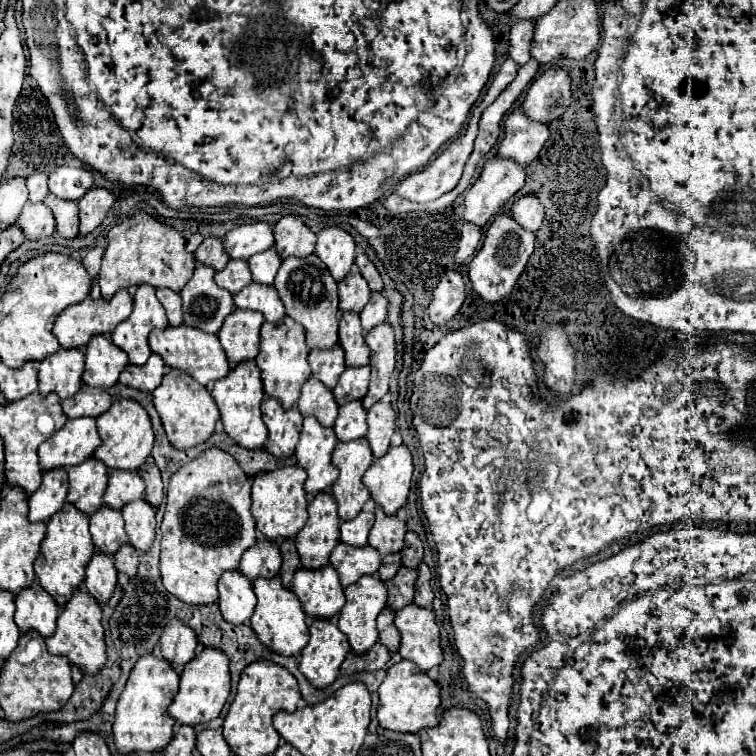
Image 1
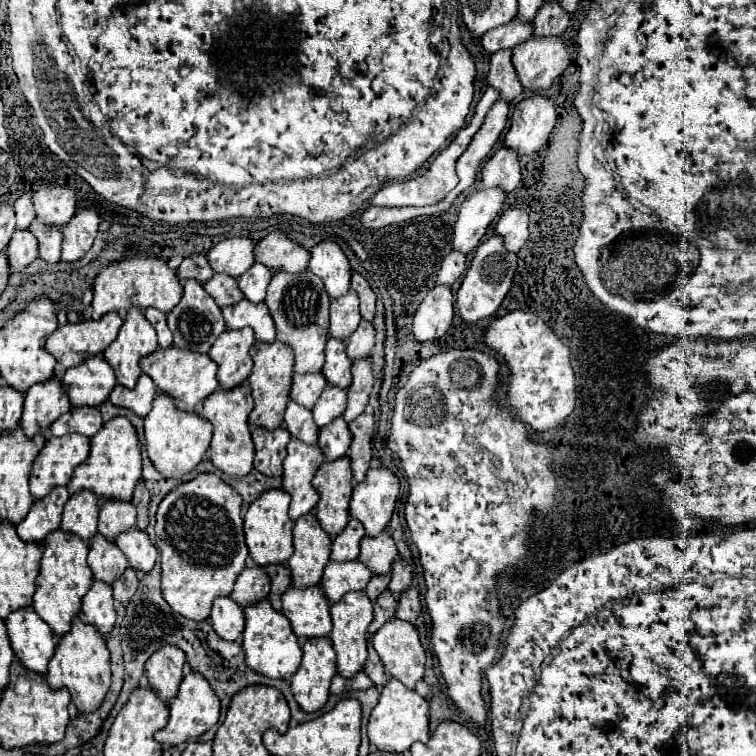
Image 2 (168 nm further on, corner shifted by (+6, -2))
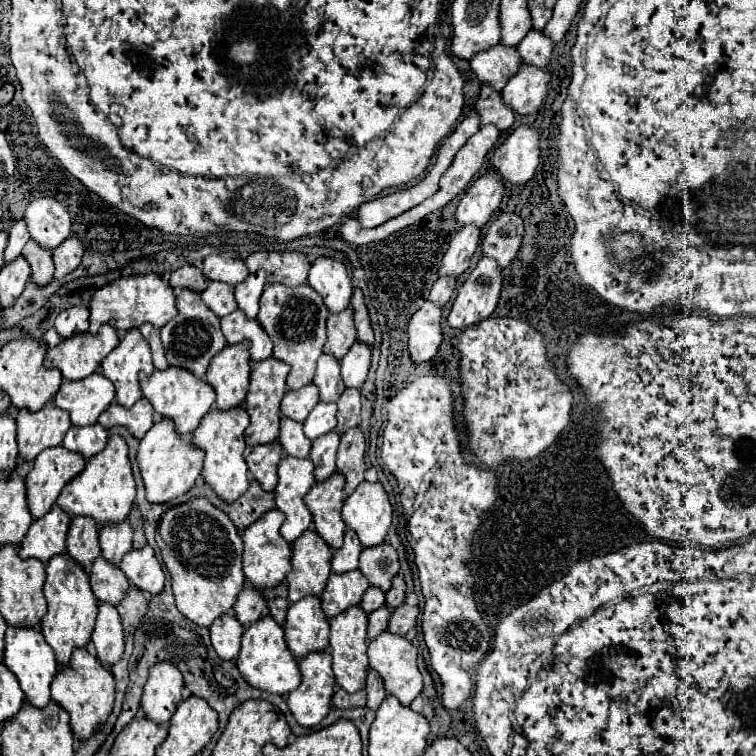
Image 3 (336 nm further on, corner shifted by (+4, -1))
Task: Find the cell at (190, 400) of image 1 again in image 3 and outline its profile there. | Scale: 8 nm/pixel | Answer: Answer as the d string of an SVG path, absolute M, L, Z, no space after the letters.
M158 417L152 429L140 439L136 459L146 485L146 499L150 503L170 503L194 485L196 477L202 473L204 453L200 453L200 449L192 445L192 441L184 439L184 435L176 433L176 427L172 425L172 421L168 421L168 417Z

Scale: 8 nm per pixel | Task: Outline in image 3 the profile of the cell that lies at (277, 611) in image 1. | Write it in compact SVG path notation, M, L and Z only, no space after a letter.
M272 615L262 617L260 621L254 621L242 635L242 651L236 659L236 667L244 675L244 679L256 687L270 693L290 693L296 689L302 681L298 661L290 653L286 641L284 641L284 629L272 619Z

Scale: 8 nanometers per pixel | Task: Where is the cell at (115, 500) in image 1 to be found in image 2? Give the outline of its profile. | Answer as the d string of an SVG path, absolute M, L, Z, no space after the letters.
M104 502L98 518L98 532L114 542L118 534L130 530L136 524L136 506L132 502Z

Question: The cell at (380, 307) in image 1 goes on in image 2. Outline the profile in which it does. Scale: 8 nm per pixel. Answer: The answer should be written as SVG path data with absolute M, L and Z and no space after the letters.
M360 322L356 332L346 342L346 356L350 362L368 358L374 348L374 326L372 322Z

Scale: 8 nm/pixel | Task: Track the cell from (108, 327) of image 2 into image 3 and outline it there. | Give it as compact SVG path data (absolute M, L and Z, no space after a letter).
M102 325L96 335L78 333L56 347L50 347L44 367L56 367L66 379L84 379L98 371L100 361L118 345L118 333L112 325Z

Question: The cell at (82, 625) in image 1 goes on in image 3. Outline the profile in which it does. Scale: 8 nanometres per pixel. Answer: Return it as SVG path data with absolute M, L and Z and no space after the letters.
M76 647L68 665L58 667L58 673L50 687L52 687L52 701L62 705L70 713L72 731L80 739L88 739L90 735L94 735L94 731L98 731L112 713L114 677L108 669L100 665L100 661L96 661L96 655L92 655L86 647Z

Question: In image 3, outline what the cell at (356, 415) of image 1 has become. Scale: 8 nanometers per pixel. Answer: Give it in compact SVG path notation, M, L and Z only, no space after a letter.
M328 431L326 435L322 435L316 441L312 441L310 457L312 457L314 465L316 465L316 469L314 469L316 481L324 481L336 471L338 443L340 443L340 435L336 431Z

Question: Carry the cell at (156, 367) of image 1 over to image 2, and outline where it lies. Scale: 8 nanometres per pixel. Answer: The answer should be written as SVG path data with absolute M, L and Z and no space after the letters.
M146 374L140 376L138 384L134 390L122 390L122 386L116 386L110 394L110 404L118 408L128 408L136 416L146 418L146 414L152 410L152 400L154 400L154 382L146 378Z

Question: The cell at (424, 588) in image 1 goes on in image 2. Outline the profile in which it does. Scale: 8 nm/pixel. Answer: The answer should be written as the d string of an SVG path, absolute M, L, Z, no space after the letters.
M408 588L400 594L398 600L398 608L396 608L396 618L406 620L410 624L416 624L416 616L420 614L422 606L420 606L420 598L418 598L418 590L416 588Z

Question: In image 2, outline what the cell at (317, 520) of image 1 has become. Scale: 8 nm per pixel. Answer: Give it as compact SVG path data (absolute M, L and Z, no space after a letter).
M310 512L294 524L294 556L288 566L294 588L318 586L324 566L330 558L330 536L320 528L320 522Z

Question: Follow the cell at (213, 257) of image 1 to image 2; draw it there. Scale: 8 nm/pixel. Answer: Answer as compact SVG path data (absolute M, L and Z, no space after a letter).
M190 256L190 258L184 258L182 264L180 264L178 270L176 270L178 280L194 278L194 280L198 280L200 284L208 282L208 278L210 278L212 274L214 274L214 270L210 268L206 256Z

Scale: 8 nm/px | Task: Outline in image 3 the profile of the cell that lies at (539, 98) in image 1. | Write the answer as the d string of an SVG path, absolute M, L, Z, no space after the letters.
M530 125L516 127L494 151L490 163L512 185L526 185L540 161L540 131Z

